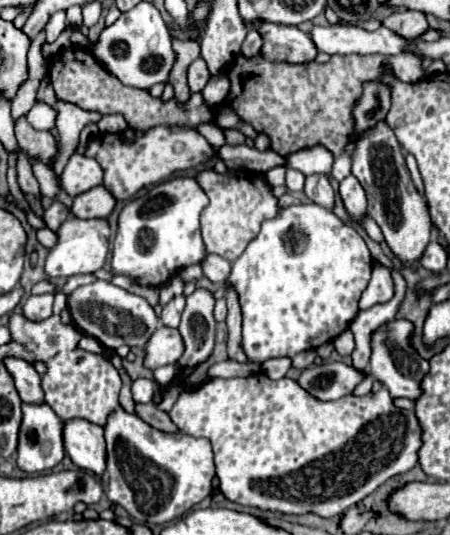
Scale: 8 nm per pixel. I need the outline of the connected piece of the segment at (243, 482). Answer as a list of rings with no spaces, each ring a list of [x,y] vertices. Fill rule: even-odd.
[[[254,373],[248,379],[210,379],[198,391],[180,393],[180,397],[176,399],[176,403],[168,415],[180,431],[194,435],[194,437],[206,437],[212,443],[216,475],[220,477],[220,491],[226,499],[240,503],[240,505],[252,505],[252,507],[260,507],[260,509],[268,509],[268,511],[282,511],[282,513],[294,513],[294,515],[302,515],[302,513],[312,511],[312,513],[318,513],[320,517],[336,517],[336,515],[344,513],[350,505],[360,503],[366,495],[370,495],[378,485],[382,485],[390,477],[410,471],[418,463],[418,451],[422,447],[422,427],[416,419],[416,413],[396,407],[392,403],[392,399],[388,397],[386,389],[380,389],[378,393],[368,393],[364,397],[344,395],[344,397],[340,397],[340,401],[316,401],[314,397],[308,397],[308,393],[304,393],[304,389],[300,389],[300,385],[296,385],[294,379],[282,377],[278,381],[272,381],[264,373]]]

